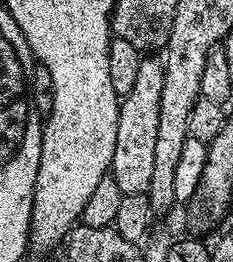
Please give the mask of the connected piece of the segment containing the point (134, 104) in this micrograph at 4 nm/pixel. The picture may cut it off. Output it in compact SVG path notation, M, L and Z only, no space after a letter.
M141 57L138 77L130 93L123 95L118 112L118 140L114 140L114 156L110 176L125 194L147 194L154 173L154 147L158 140L158 114L162 104L164 64L159 57Z

